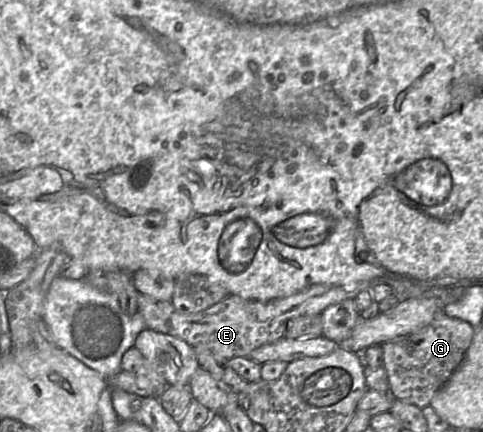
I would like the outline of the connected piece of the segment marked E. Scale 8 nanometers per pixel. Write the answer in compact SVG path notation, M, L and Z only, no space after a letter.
M376 278L367 281L358 281L343 286L312 285L309 288L284 298L270 301L255 301L229 295L212 307L195 314L178 312L170 301L155 300L147 295L138 295L138 311L142 314L146 329L157 331L165 335L185 341L192 348L204 346L215 357L227 360L236 357L247 357L254 349L273 343L285 336L288 323L301 316L319 315L331 305L354 299L363 290L375 285L387 284L393 294L379 302L381 313L388 312L399 302L411 298L433 298L439 301L444 308L457 301L464 288L438 288L417 286L405 280L394 278Z

